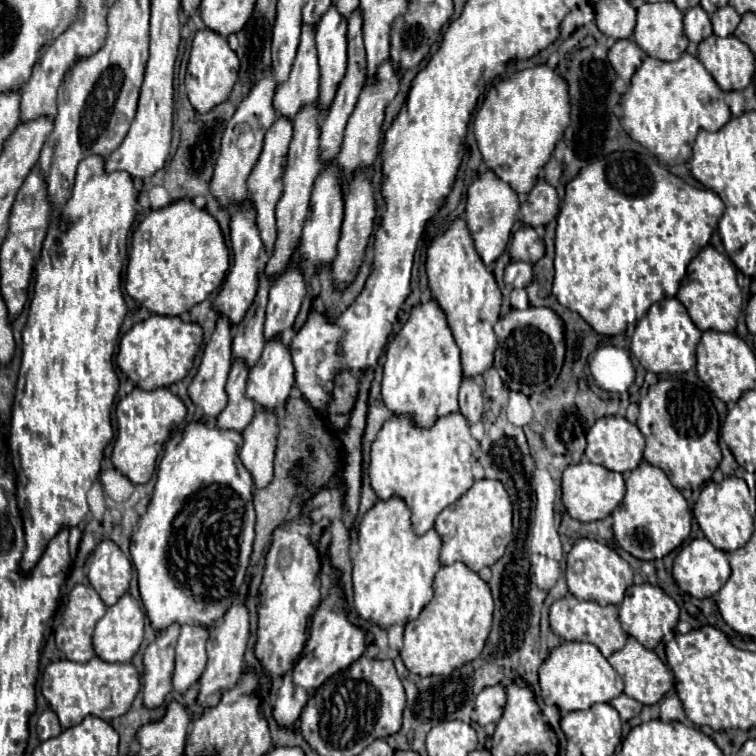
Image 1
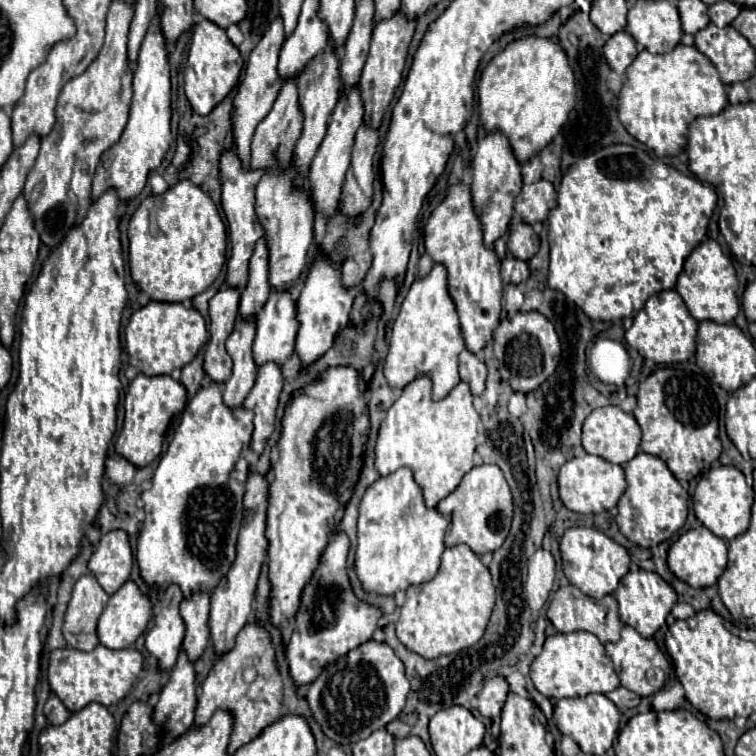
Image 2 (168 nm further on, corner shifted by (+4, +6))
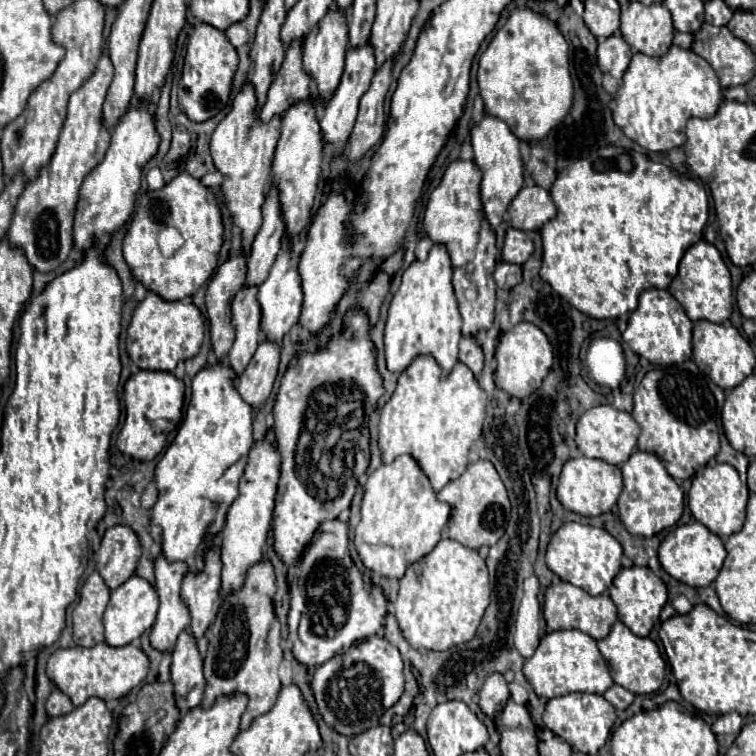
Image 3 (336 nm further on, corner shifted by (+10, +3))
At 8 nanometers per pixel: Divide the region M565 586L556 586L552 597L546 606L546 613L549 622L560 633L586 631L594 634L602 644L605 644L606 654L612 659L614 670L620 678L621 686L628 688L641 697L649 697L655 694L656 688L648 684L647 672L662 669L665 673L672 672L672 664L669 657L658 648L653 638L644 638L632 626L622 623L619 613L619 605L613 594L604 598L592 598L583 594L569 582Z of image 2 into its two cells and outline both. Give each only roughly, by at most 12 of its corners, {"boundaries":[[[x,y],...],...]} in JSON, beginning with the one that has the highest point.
{"boundaries":[[[569,582],[546,606],[560,633],[586,631],[618,642],[622,623],[613,594],[592,598]],[[632,626],[605,644],[621,686],[641,697],[655,694],[647,672],[672,672],[653,638]]]}

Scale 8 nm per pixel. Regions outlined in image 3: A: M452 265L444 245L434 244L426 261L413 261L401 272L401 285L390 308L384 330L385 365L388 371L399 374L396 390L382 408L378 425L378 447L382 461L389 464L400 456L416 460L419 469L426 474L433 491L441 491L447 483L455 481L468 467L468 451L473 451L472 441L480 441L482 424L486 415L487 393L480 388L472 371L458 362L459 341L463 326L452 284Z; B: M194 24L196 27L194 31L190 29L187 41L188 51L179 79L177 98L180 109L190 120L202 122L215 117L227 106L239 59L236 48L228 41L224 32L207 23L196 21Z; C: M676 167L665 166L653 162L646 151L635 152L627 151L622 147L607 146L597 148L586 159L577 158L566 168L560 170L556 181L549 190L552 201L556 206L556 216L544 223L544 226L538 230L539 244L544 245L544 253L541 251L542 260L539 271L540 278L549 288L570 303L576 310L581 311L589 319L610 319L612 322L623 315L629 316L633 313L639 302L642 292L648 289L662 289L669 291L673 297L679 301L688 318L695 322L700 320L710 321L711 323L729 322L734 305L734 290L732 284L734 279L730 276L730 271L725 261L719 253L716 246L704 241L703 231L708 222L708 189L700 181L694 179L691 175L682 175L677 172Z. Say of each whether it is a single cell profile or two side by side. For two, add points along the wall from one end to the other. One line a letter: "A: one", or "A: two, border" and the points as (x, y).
A: two, border (457, 361), (449, 374), (443, 377), (430, 355), (419, 355), (399, 374)
B: one
C: two, border (703, 238), (694, 242), (683, 253), (678, 263), (677, 272), (669, 282), (667, 290)

